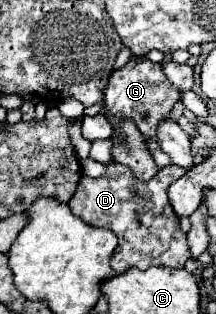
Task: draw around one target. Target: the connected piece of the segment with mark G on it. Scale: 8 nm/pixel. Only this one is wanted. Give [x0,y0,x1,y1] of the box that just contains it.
[105,56,179,138]

